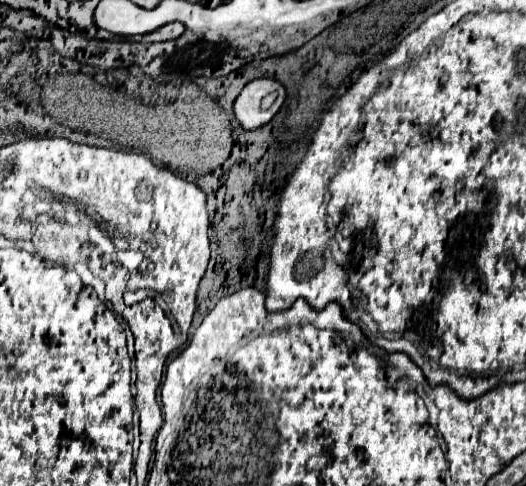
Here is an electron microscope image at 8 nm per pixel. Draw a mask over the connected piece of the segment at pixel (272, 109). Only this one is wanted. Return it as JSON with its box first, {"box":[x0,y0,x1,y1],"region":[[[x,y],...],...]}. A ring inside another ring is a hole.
{"box":[234,78,286,130],"region":[[[272,78],[252,80],[234,100],[234,116],[244,130],[256,130],[274,118],[274,114],[284,104],[284,98],[286,90],[280,82]],[[266,94],[276,94],[276,100],[268,108],[262,108],[262,98]]]}

